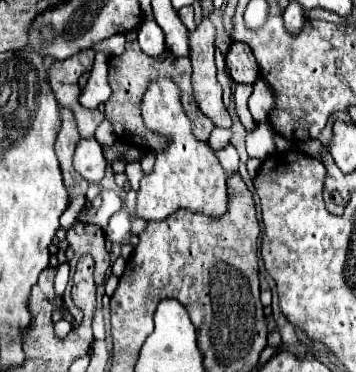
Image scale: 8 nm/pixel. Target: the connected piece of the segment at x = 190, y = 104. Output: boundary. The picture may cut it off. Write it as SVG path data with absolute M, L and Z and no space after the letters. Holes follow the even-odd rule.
M126 41L124 53L108 59L108 83L110 83L110 87L112 87L112 95L110 95L110 99L104 103L104 107L106 107L104 115L106 115L106 119L112 123L118 141L136 145L138 149L146 149L146 151L152 151L152 153L166 149L168 139L166 139L164 135L160 135L160 133L150 131L150 129L144 125L142 115L140 115L142 97L144 97L148 85L150 85L152 81L163 77L170 78L180 88L180 103L182 103L186 115L190 117L190 121L194 123L192 135L198 137L198 139L202 139L202 141L206 141L206 139L210 137L214 125L212 125L212 121L208 121L208 117L204 117L204 115L200 113L200 109L196 109L191 75L192 65L189 57L177 57L170 53L170 51L168 51L168 55L166 56L148 57L148 55L144 55L144 53L140 51L140 47L138 47L136 41ZM173 60L175 60L175 63L173 63Z

